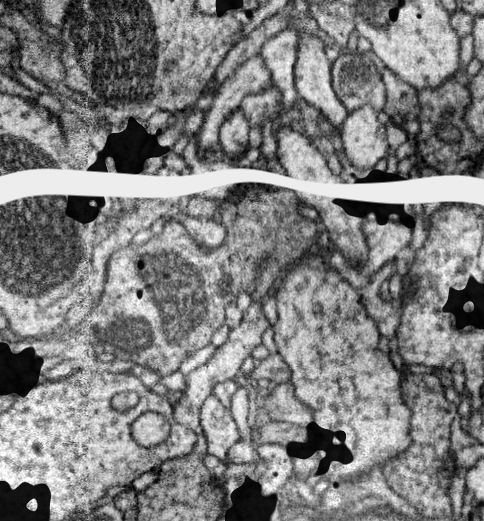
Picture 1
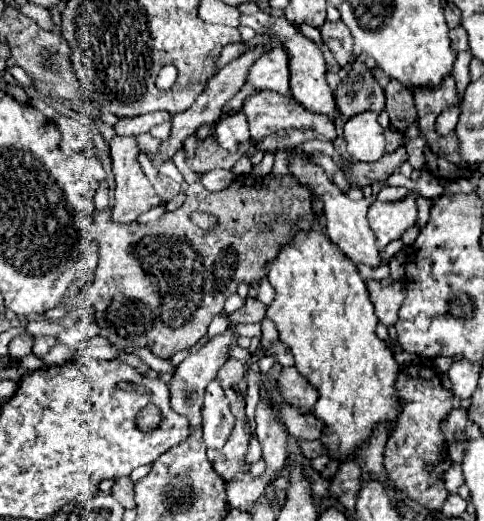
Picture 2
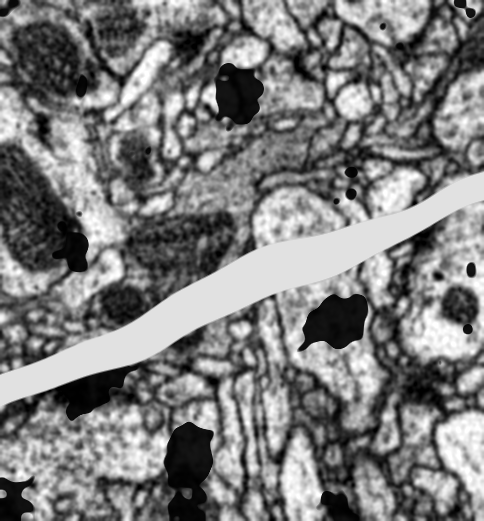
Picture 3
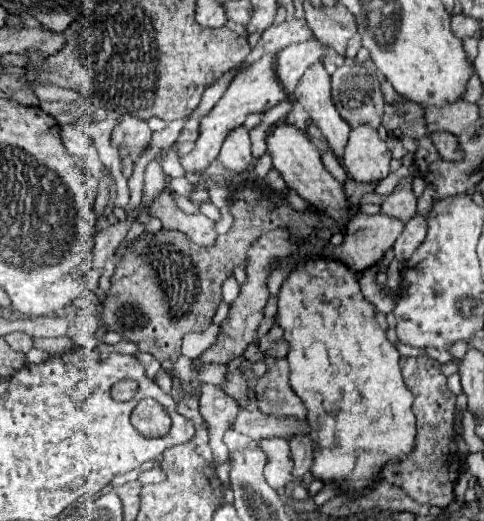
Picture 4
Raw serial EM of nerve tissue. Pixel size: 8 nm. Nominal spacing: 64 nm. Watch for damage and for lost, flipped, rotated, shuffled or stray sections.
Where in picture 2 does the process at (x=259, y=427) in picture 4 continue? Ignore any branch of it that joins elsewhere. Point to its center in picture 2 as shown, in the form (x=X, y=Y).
(x=304, y=427)

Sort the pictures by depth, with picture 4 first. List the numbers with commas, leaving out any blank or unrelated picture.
4, 1, 2, 3

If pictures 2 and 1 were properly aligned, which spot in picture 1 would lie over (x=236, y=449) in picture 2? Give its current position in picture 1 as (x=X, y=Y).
(x=236, y=458)

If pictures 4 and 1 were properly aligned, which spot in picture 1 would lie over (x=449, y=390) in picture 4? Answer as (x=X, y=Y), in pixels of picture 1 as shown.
(x=449, y=403)

